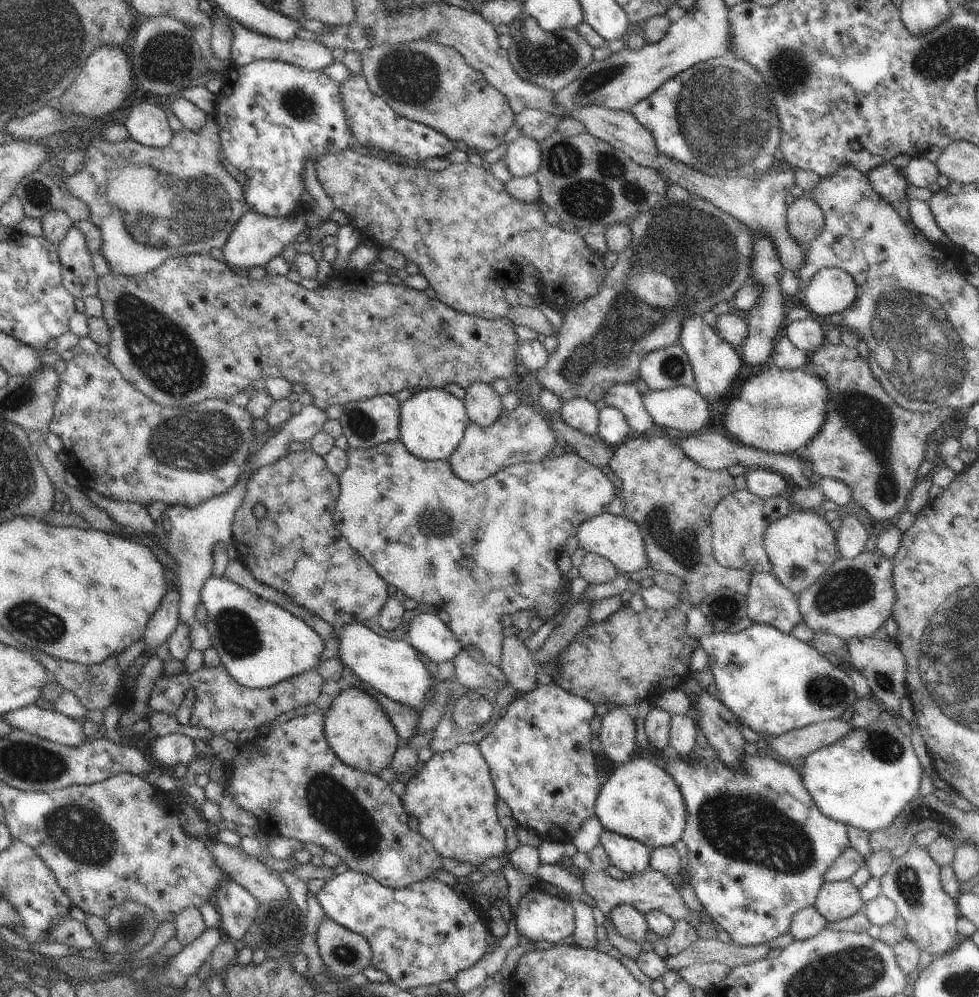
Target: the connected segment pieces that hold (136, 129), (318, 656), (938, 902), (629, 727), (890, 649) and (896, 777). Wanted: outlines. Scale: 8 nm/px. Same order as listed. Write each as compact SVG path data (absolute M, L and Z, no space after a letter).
M147 98L134 104L124 124L131 138L140 144L162 148L172 142L174 132L168 123L165 110Z
M210 575L201 588L201 601L208 615L206 628L212 648L216 648L220 662L226 666L228 674L246 687L268 688L296 674L316 671L320 661L329 655L329 643L320 638L303 620L223 576Z
M912 844L907 852L895 858L886 874L880 878L881 893L897 905L897 912L906 921L906 937L912 939L922 952L936 957L952 952L961 940L958 938L957 901L948 896L941 884L941 868L928 848Z
M622 706L609 710L604 716L599 739L604 756L615 766L624 764L634 757L636 750L636 718L628 715Z
M858 636L844 639L848 646L848 660L862 676L866 677L873 696L876 696L886 706L892 708L892 713L900 711L900 700L908 696L906 688L906 658L900 652L896 642L873 636Z
M877 720L866 728L850 732L840 742L809 754L802 769L802 782L824 816L842 822L847 827L864 829L869 833L888 828L898 818L902 808L921 790L921 780L924 778L922 764L912 747L912 739L902 733L895 721L885 724Z

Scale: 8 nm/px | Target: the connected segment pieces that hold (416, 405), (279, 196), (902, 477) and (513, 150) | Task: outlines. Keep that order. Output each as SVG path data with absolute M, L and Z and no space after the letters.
M426 388L402 401L399 414L399 441L408 452L418 458L443 461L449 459L458 448L470 423L463 400L441 388Z
M254 60L248 64L248 66L236 66L231 65L229 71L226 74L226 81L222 92L218 94L215 100L215 114L216 124L219 128L219 136L221 142L221 150L223 156L236 168L244 174L247 182L242 186L242 192L244 192L244 202L246 202L246 211L256 214L261 214L269 217L284 217L296 216L302 211L303 201L300 198L302 192L304 192L304 180L302 180L302 172L304 172L304 164L306 160L314 158L318 160L321 154L324 153L337 153L344 149L350 148L348 144L351 142L352 130L348 128L346 124L346 114L344 114L344 108L342 108L342 94L340 94L340 83L335 80L330 80L326 74L322 71L304 70L304 68L298 68L298 66L292 66L292 64L286 64L286 62L280 62L280 60Z
M844 343L823 344L816 352L808 355L807 363L800 370L822 378L822 382L826 382L830 388L830 400L826 404L822 430L798 452L798 458L810 463L813 473L844 482L852 490L852 502L863 507L874 518L875 524L883 524L885 520L905 511L912 489L918 481L918 468L926 460L927 440L938 434L954 414L954 409L944 407L921 413L902 408L874 378L867 359L860 356L857 349L848 348Z
M518 135L503 155L508 171L514 178L535 176L542 164L541 144L530 136Z

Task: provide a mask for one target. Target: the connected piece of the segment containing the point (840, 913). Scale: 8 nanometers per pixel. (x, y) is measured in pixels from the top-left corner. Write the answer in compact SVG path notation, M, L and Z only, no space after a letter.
M850 880L825 882L818 891L815 907L828 923L847 919L863 908L860 889Z

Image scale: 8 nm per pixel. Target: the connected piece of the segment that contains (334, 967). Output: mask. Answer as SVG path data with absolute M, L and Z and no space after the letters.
M326 917L316 932L315 947L324 968L340 977L354 976L370 966L372 950L364 936Z

